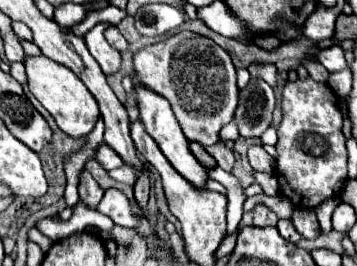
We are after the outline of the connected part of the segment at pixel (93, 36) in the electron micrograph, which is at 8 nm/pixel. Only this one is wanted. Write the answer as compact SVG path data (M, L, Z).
M103 23L103 25L95 25L87 35L85 35L85 43L91 51L91 55L97 59L97 63L101 65L103 73L105 75L111 75L119 69L121 65L121 53L117 49L113 49L105 37L103 37L103 31L109 27L111 23Z

